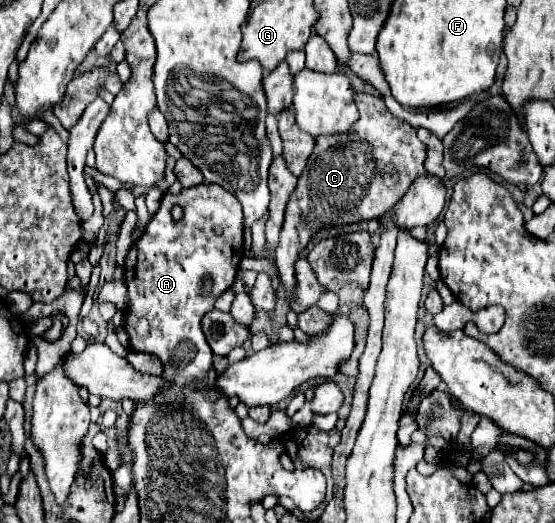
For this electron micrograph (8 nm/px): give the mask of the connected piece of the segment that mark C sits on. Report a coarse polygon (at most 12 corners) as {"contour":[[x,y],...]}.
{"contour":[[355,93],[347,133],[315,139],[287,203],[281,285],[317,231],[379,219],[427,145]]}

